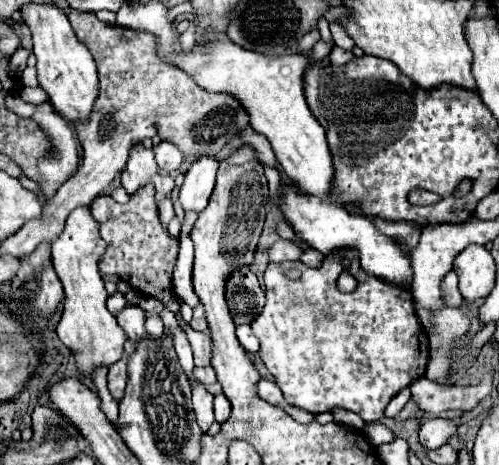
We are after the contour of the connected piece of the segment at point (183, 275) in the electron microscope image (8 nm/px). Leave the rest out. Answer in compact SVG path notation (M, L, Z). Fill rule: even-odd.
M187 214L185 216L185 224L179 236L179 258L173 270L173 290L175 294L187 302L191 308L199 302L197 294L193 292L191 286L191 266L193 266L193 242L191 242L190 232L193 222L195 222L195 214Z

